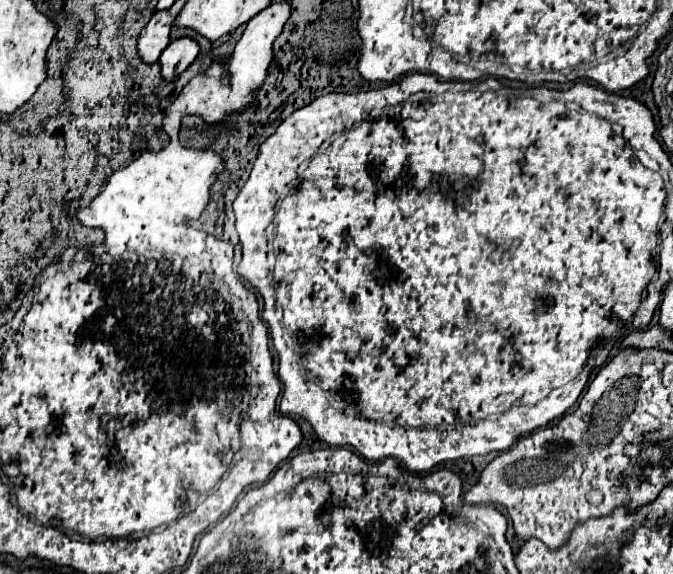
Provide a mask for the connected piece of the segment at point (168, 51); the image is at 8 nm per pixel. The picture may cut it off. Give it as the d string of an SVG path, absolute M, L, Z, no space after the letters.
M179 38L179 40L171 42L159 58L163 80L165 82L177 80L179 74L185 72L193 64L197 54L199 54L199 46L191 38Z

